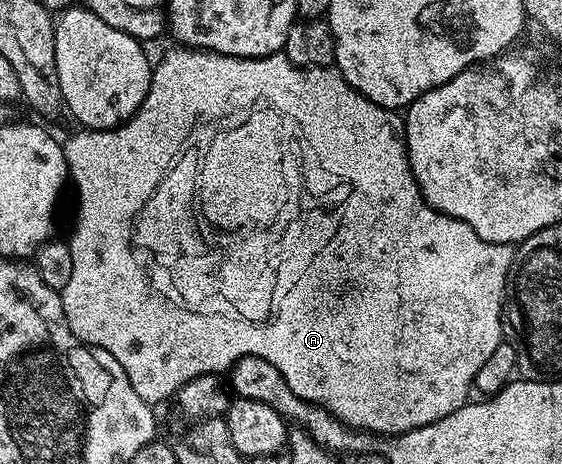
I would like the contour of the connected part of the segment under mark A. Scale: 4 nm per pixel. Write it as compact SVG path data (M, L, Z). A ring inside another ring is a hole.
M176 46L173 49L173 52L168 52L161 58L160 64L158 60L153 67L150 90L142 106L138 106L138 110L125 124L119 124L117 128L76 130L80 132L74 133L69 140L63 141L64 157L68 163L68 179L73 185L76 183L76 225L72 228L72 237L67 237L66 240L74 270L70 273L70 282L66 282L63 292L59 293L62 320L69 333L75 336L79 343L86 344L89 348L101 348L106 350L106 354L114 354L118 366L126 370L126 378L130 378L130 386L134 386L138 398L142 398L153 406L159 406L163 400L171 401L182 385L194 378L227 373L232 365L237 364L243 356L257 356L270 362L270 366L274 366L274 370L282 374L286 386L290 386L290 390L298 394L298 398L320 405L331 416L338 417L347 427L361 432L370 432L380 438L401 436L403 432L430 426L430 422L438 422L438 418L446 418L446 414L454 414L454 410L463 408L469 403L471 396L468 395L473 395L478 370L482 370L486 358L490 358L490 354L498 350L503 337L500 335L503 332L505 335L506 332L502 317L506 312L506 289L508 272L512 269L513 245L486 242L478 238L478 234L474 234L474 230L470 230L466 222L458 218L450 218L430 207L424 201L420 187L416 185L416 179L410 170L408 141L404 138L404 121L401 113L370 102L370 98L366 98L358 90L351 88L339 72L332 68L299 68L282 54L258 58L238 58L237 56L223 56L217 52L206 52L203 48ZM135 152L141 152L141 156L137 160L131 160L128 156L134 155Z

